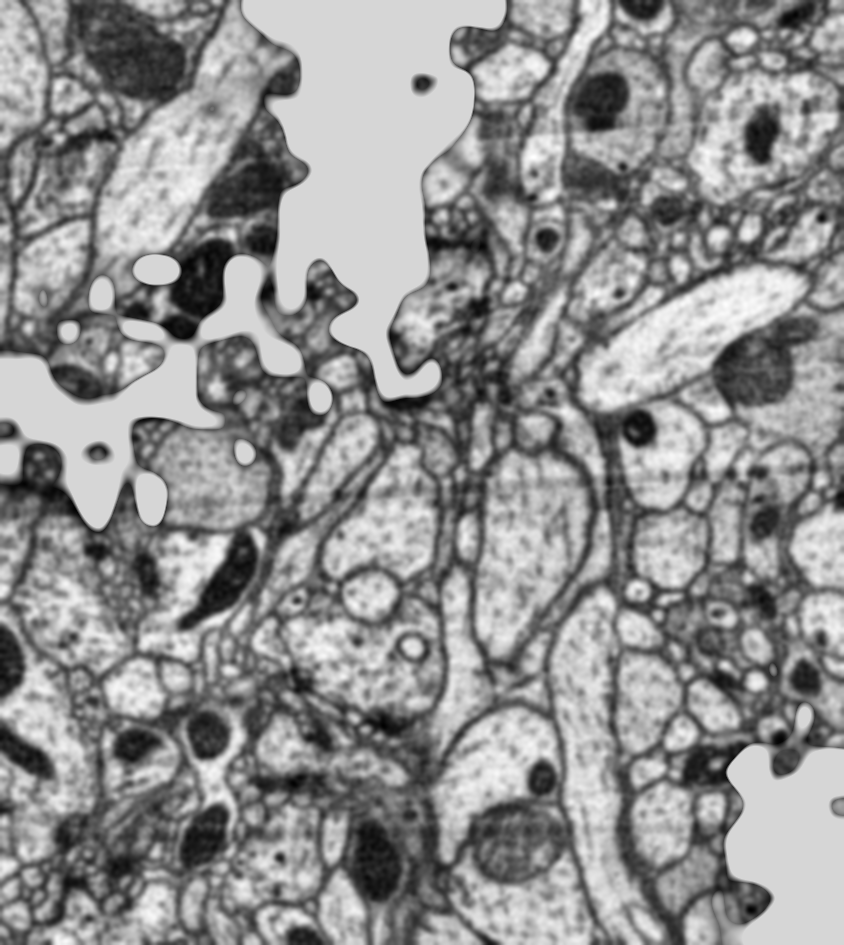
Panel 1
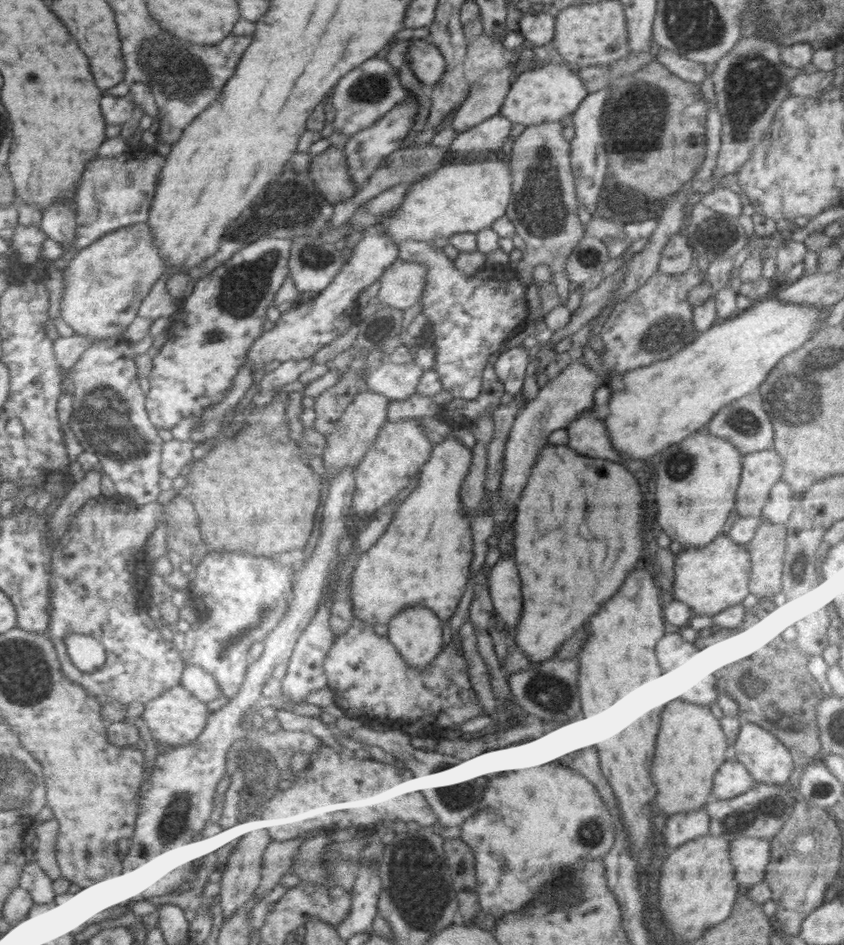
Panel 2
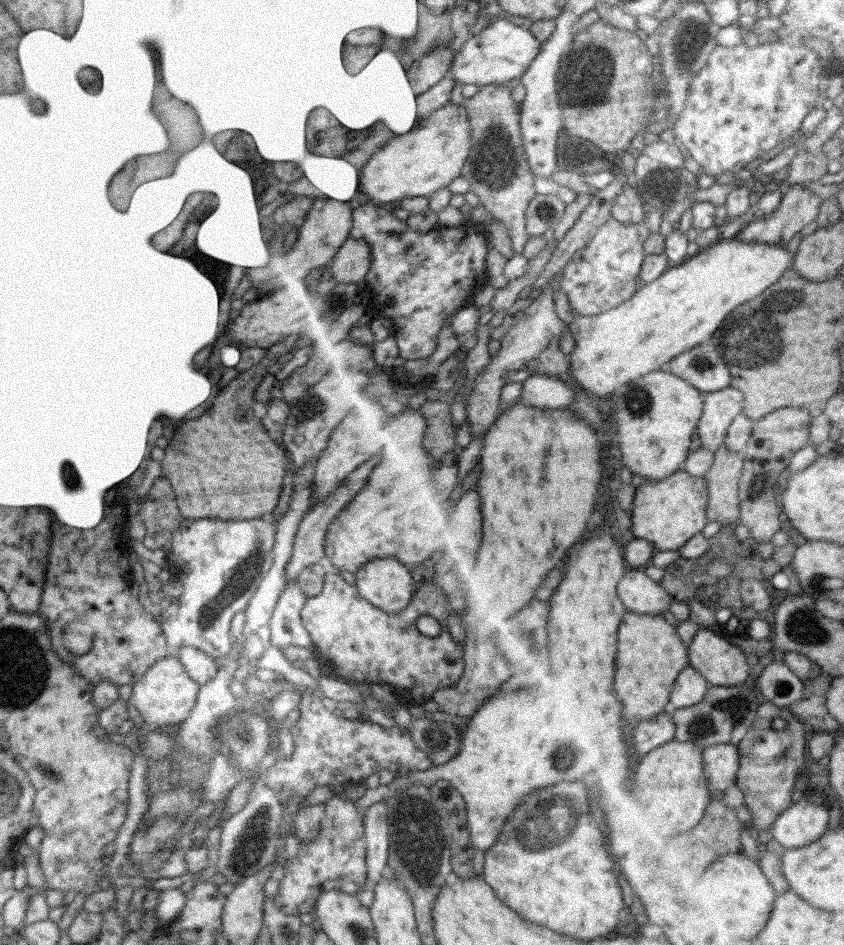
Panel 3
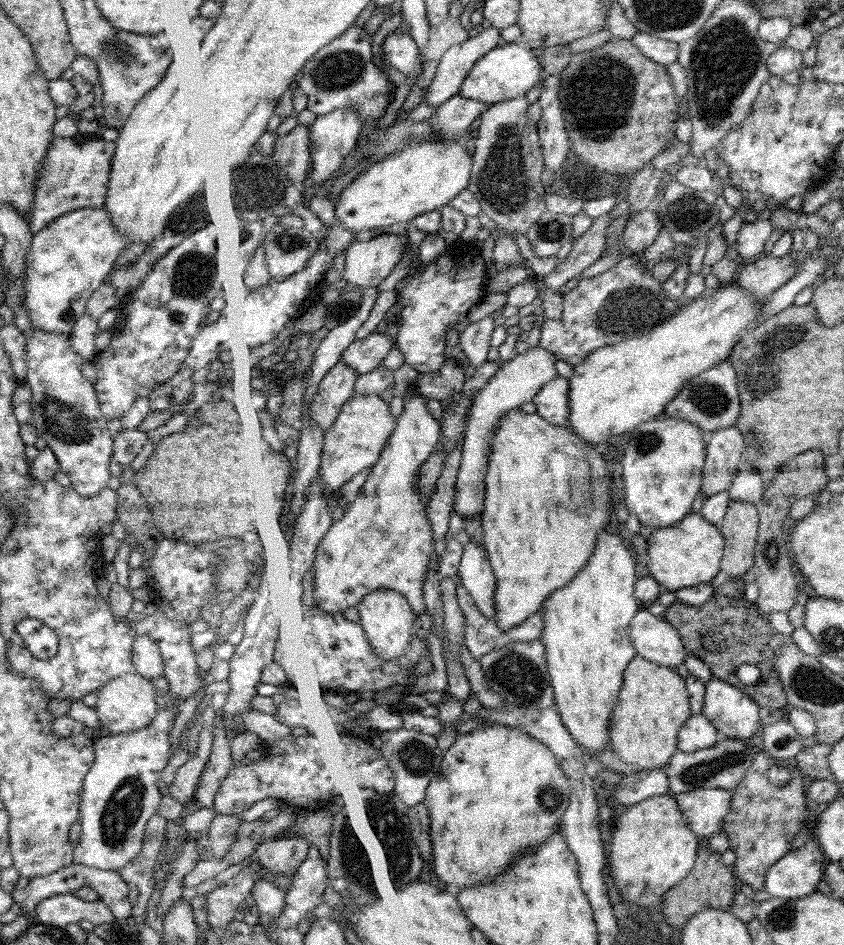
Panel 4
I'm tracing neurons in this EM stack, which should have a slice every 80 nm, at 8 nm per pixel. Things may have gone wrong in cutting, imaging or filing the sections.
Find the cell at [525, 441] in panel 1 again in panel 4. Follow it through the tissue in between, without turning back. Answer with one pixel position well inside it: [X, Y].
[553, 406]

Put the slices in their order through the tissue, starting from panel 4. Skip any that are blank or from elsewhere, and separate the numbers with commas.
4, 2, 3, 1

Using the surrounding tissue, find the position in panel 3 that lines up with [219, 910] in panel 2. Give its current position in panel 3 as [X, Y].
[222, 888]

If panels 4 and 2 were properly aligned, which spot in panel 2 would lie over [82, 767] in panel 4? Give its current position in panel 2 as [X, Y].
[132, 780]

